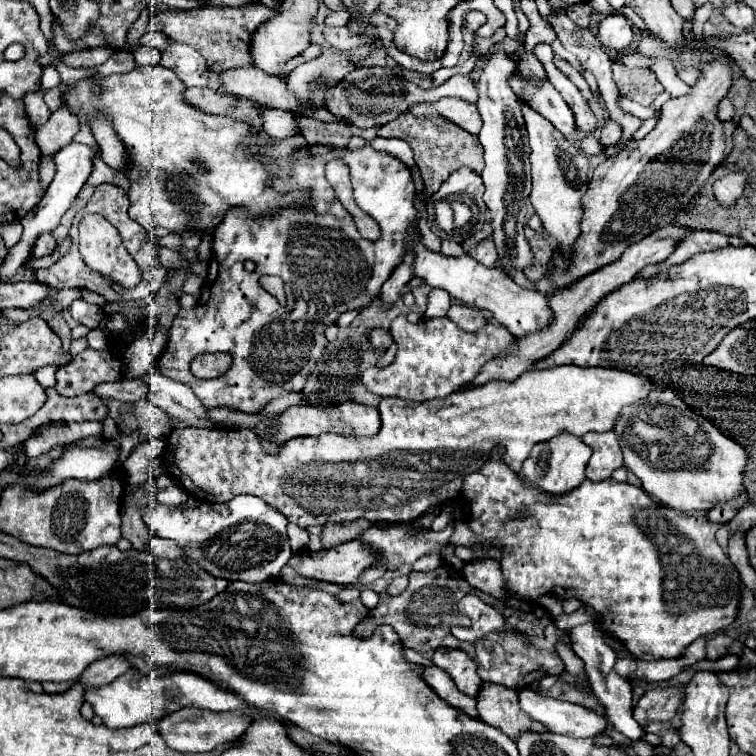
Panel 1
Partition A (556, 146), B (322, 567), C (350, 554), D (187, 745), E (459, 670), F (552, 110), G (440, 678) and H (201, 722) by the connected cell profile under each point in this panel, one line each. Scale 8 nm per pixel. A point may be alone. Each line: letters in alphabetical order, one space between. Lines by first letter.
A
B C
D H
E
F
G

